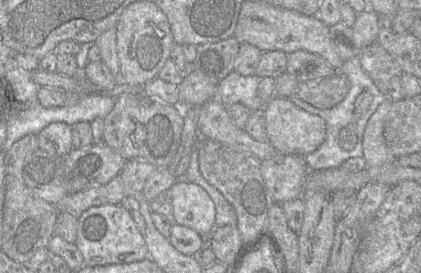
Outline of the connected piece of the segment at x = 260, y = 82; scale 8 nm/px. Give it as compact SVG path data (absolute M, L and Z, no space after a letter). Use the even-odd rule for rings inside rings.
M234 70L218 83L215 99L225 107L241 103L253 112L264 109L267 102L274 96L274 78L242 76Z

